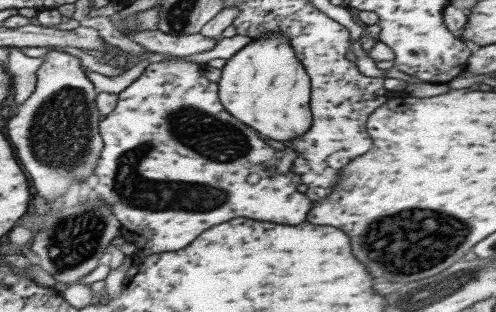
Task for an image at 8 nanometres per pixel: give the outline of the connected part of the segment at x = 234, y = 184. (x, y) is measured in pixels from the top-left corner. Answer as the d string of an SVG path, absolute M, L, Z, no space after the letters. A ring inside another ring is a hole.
M177 56L165 57L163 61L148 64L141 71L141 74L130 85L126 86L126 89L117 94L117 100L112 111L107 113L97 125L103 146L94 168L94 175L98 178L98 183L96 183L93 191L98 195L98 199L102 199L104 203L108 203L112 207L112 213L116 215L116 219L121 225L119 227L119 236L135 246L134 254L141 260L152 253L178 251L178 249L186 247L204 229L208 229L212 225L218 225L218 223L224 223L224 221L234 219L234 217L248 217L248 219L256 219L256 221L272 221L272 223L284 223L284 225L298 225L298 223L306 221L306 213L308 213L308 207L312 203L303 193L296 190L296 186L300 185L301 180L295 174L293 175L291 172L274 173L272 177L268 177L264 173L264 169L268 169L268 165L275 165L278 161L276 159L278 156L274 155L277 147L265 143L263 138L258 137L256 130L233 118L222 107L220 100L217 98L217 85L202 76L201 69L204 67L204 64L192 63L187 61L187 59L178 58ZM206 155L214 157L216 163L206 163ZM251 173L260 176L260 179L254 184L246 182L246 177Z

